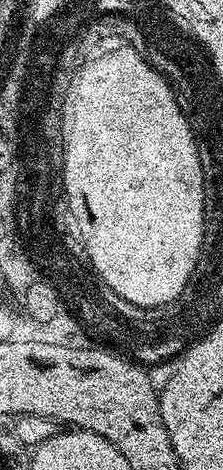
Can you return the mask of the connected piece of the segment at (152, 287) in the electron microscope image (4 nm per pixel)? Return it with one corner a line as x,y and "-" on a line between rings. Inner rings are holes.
111,53
111,57
103,57
103,61
95,61
95,65
87,65
83,69
83,77
71,80
71,105
69,107
69,148
65,151
63,173
63,192
70,220
75,221
80,231
82,252
86,254
91,268
113,292
128,300
129,303
157,308
167,305
182,295
183,288
189,283
203,251
204,229
204,181
198,143
187,115
172,88
170,80
159,73
140,53

